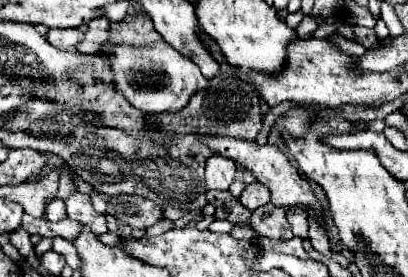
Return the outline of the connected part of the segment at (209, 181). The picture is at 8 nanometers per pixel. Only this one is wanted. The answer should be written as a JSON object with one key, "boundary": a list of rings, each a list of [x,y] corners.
{"boundary":[[[215,154],[207,160],[205,166],[205,188],[207,190],[229,190],[229,184],[235,180],[237,166],[233,160]]]}

